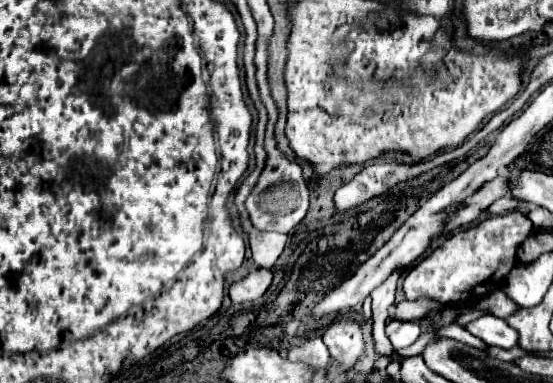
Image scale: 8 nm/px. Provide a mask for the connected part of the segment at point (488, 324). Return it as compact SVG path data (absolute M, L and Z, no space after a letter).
M482 315L476 321L470 321L466 325L466 329L482 339L486 345L496 345L502 349L512 349L518 345L516 339L516 331L512 327L508 327L508 323L504 319L498 319L494 315Z

